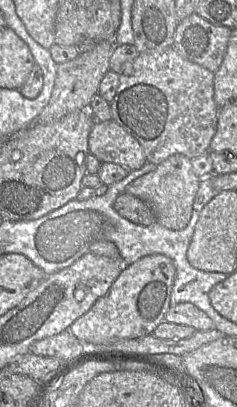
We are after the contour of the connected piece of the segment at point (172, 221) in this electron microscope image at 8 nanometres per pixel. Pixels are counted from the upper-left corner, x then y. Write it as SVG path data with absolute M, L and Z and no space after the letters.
M174 154L158 164L155 170L132 181L125 192L145 201L151 207L157 222L169 229L181 230L191 218L200 180L193 170L191 159L182 154Z

